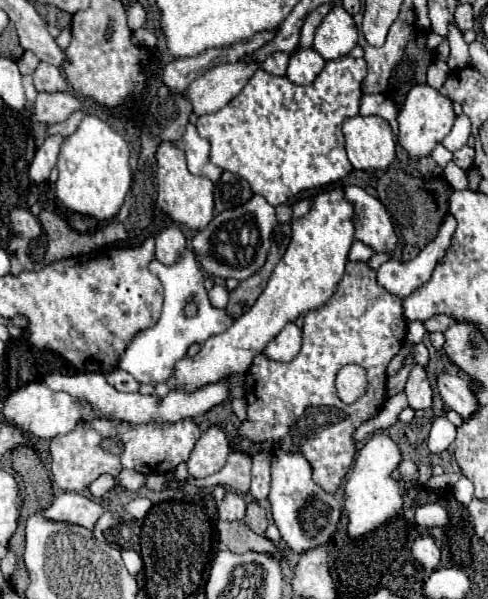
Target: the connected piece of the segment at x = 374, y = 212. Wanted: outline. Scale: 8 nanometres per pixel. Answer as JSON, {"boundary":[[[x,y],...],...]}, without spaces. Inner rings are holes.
{"boundary":[[[357,185],[345,187],[345,199],[355,207],[355,239],[373,247],[377,253],[391,253],[397,245],[397,235],[383,203]]]}

